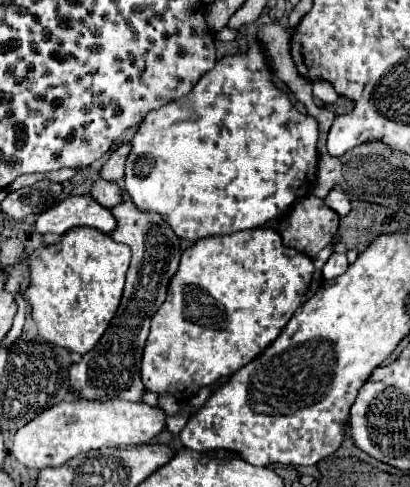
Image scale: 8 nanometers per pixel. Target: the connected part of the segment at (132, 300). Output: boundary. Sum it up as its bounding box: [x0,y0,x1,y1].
[70,201,180,401]

